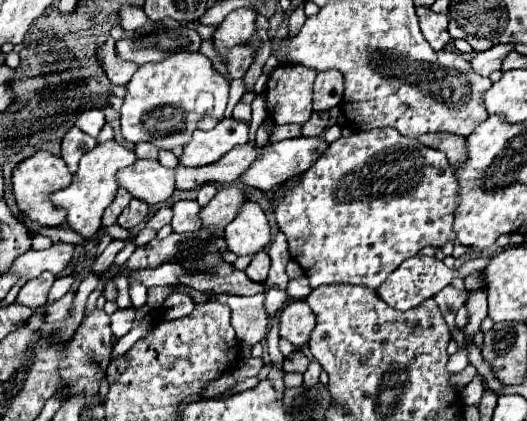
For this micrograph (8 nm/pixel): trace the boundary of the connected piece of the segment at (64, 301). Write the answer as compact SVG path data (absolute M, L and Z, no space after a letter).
M68 292L64 294L60 300L48 304L44 308L44 318L48 322L58 322L58 320L66 320L70 316L70 306L72 306L72 300L74 300L74 294Z

